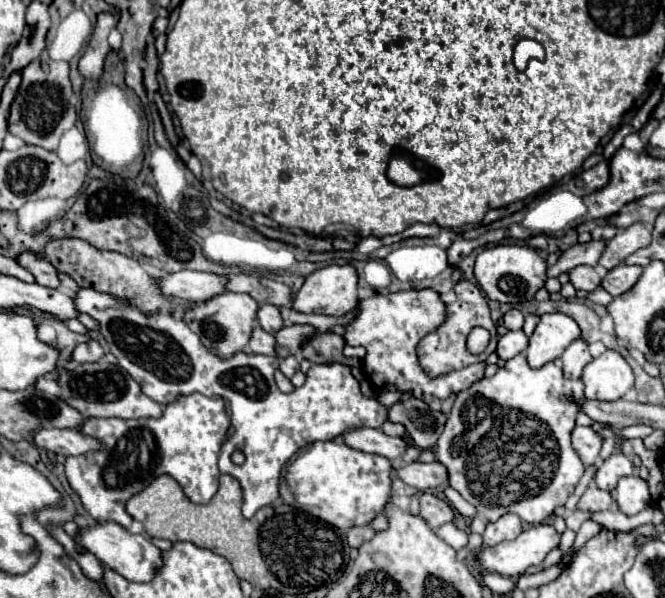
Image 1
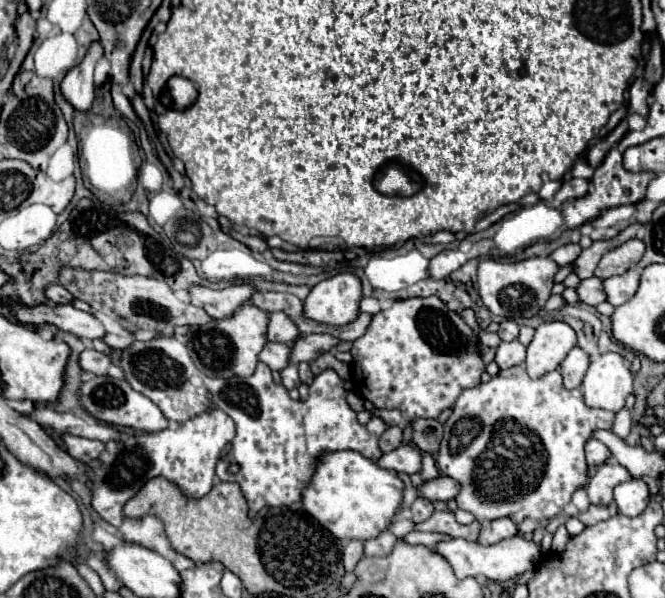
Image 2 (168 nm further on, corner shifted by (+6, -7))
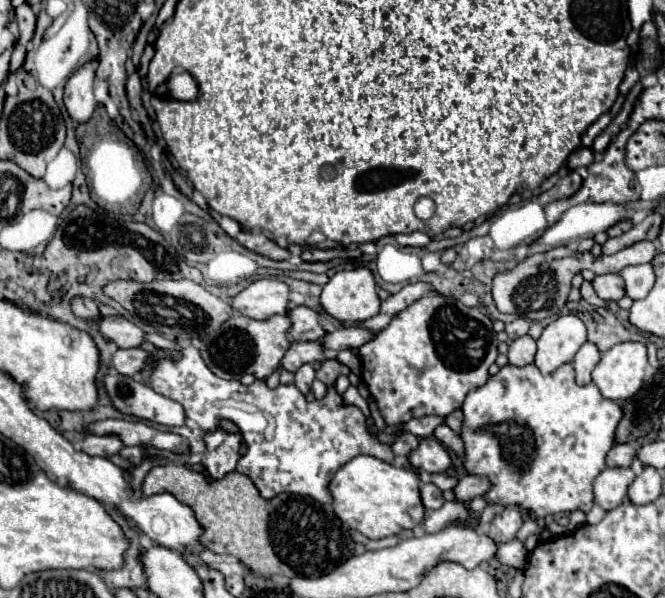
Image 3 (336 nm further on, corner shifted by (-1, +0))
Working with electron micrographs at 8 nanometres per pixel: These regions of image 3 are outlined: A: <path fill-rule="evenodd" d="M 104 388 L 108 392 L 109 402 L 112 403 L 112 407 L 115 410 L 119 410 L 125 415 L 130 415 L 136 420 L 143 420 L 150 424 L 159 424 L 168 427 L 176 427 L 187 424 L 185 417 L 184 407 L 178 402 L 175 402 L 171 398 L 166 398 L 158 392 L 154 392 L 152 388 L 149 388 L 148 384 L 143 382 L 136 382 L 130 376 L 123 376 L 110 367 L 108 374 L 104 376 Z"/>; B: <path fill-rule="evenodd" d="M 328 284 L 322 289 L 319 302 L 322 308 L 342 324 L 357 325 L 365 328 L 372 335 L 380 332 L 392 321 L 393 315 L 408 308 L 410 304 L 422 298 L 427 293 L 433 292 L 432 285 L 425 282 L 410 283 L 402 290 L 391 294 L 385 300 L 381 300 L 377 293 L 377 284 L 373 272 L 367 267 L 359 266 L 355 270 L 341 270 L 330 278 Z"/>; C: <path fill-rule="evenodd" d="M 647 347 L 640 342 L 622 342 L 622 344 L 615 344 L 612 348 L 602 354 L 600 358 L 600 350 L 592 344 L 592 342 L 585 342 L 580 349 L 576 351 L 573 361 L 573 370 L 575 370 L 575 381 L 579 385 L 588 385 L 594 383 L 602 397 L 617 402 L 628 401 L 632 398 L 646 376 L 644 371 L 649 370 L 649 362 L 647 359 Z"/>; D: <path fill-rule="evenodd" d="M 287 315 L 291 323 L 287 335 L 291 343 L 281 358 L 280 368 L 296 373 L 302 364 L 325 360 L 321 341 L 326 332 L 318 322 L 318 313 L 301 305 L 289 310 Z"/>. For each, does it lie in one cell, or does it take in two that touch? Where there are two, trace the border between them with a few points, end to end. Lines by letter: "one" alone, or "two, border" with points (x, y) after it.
A: one
B: two, border (381, 300), (379, 309), (374, 315), (356, 324)
C: two, border (600, 358), (590, 372), (593, 382)
D: two, border (291, 341), (306, 340), (320, 341)

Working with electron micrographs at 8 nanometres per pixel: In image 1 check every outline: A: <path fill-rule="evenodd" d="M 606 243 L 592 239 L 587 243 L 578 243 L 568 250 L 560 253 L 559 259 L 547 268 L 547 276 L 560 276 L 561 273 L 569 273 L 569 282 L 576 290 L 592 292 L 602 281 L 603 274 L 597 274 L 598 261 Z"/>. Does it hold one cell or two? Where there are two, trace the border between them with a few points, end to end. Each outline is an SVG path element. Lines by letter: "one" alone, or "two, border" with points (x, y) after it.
A: two, border (597, 268), (582, 264), (576, 265), (569, 272)

